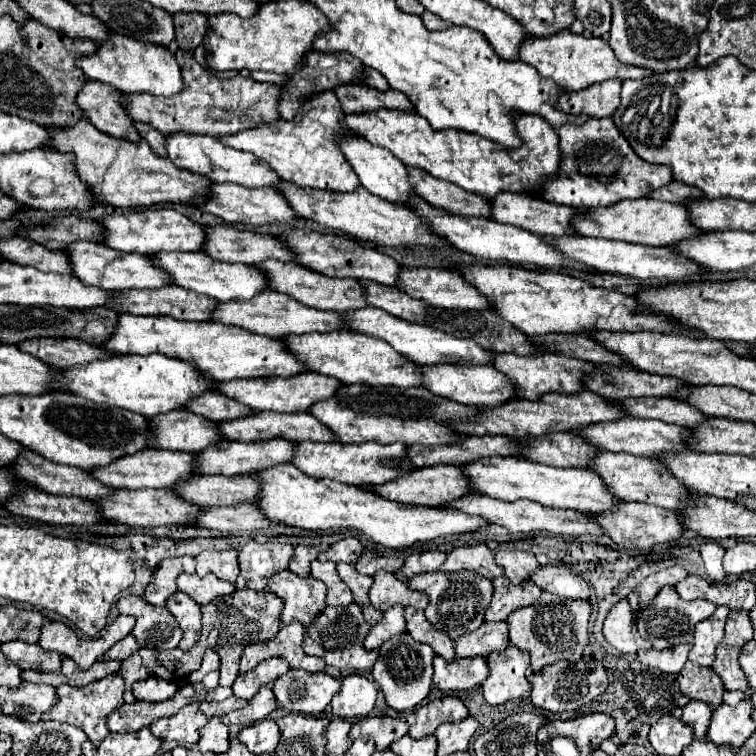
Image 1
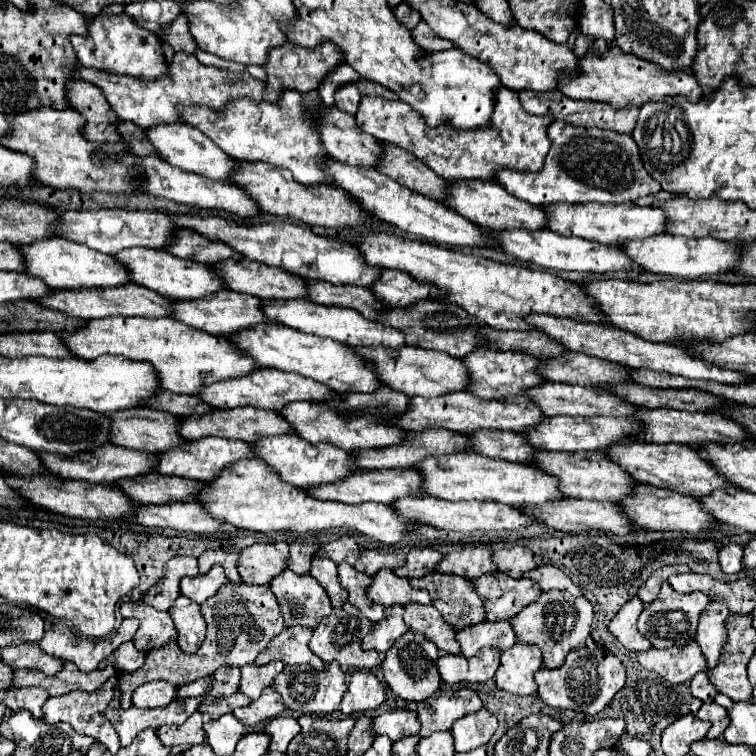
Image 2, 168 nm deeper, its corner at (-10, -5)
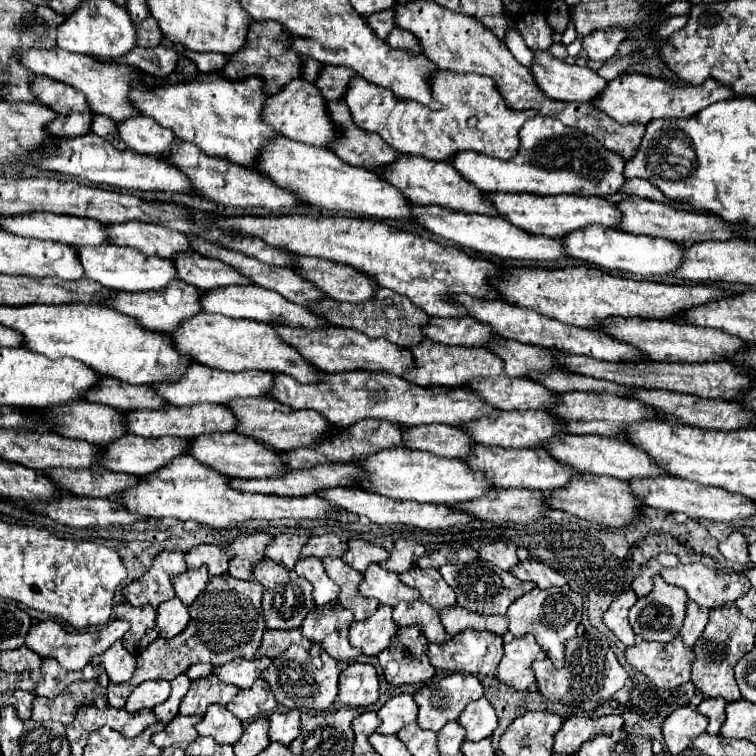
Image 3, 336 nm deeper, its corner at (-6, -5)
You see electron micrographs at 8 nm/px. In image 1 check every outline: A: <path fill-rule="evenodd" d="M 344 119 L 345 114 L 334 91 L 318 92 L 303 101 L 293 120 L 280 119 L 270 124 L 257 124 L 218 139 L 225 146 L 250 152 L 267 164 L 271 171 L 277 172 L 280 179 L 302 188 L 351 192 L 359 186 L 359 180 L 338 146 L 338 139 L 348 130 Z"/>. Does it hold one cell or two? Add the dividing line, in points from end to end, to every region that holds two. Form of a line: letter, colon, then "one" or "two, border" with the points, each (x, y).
A: one

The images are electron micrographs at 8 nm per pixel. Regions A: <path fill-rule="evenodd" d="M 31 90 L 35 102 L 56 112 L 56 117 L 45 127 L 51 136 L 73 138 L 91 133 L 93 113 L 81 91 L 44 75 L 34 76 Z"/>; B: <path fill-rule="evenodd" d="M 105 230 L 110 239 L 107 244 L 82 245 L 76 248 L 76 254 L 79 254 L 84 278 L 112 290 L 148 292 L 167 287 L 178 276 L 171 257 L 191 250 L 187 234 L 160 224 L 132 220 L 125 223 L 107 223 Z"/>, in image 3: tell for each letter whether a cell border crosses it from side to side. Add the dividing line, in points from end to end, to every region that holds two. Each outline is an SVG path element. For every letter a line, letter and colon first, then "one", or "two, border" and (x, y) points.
A: one
B: two, border (109, 241), (113, 244), (132, 246), (143, 254), (162, 256), (170, 260)

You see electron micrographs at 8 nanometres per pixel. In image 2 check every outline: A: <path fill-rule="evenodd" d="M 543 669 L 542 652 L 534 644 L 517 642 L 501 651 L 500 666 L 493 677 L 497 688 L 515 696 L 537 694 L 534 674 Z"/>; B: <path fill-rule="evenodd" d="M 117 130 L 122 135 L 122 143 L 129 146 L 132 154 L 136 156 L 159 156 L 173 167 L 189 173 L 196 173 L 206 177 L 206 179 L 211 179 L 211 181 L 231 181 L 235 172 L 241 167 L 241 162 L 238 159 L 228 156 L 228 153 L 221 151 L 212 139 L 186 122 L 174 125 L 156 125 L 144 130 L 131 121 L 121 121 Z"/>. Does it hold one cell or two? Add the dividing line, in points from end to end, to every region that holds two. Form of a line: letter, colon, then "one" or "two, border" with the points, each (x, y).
A: one
B: two, border (146, 130), (145, 134), (148, 141), (159, 155)

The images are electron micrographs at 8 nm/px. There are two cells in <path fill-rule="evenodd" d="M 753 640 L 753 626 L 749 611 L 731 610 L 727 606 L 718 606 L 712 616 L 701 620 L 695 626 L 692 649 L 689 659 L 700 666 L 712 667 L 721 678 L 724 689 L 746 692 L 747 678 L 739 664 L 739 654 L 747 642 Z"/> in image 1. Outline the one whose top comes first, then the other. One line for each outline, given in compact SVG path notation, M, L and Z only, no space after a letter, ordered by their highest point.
M718 606L712 616L701 620L695 626L693 645L689 653L690 661L700 666L712 667L716 647L724 639L730 610L727 606Z
M730 610L724 639L716 647L712 670L721 678L724 689L746 692L747 678L739 664L739 654L747 642L753 640L753 626L749 611Z

